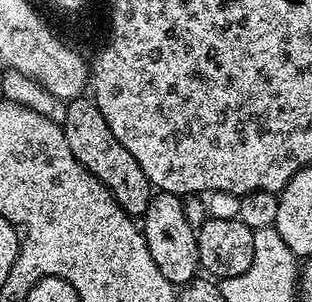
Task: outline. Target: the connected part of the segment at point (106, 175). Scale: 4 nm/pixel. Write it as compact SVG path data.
M81 96L71 99L66 105L66 120L62 123L66 136L66 144L70 144L70 152L74 152L74 160L82 164L95 178L102 180L106 188L118 200L118 204L127 214L143 216L154 193L152 181L142 172L138 160L122 148L122 144L110 132L110 124L106 124L106 116L96 107L91 97Z

